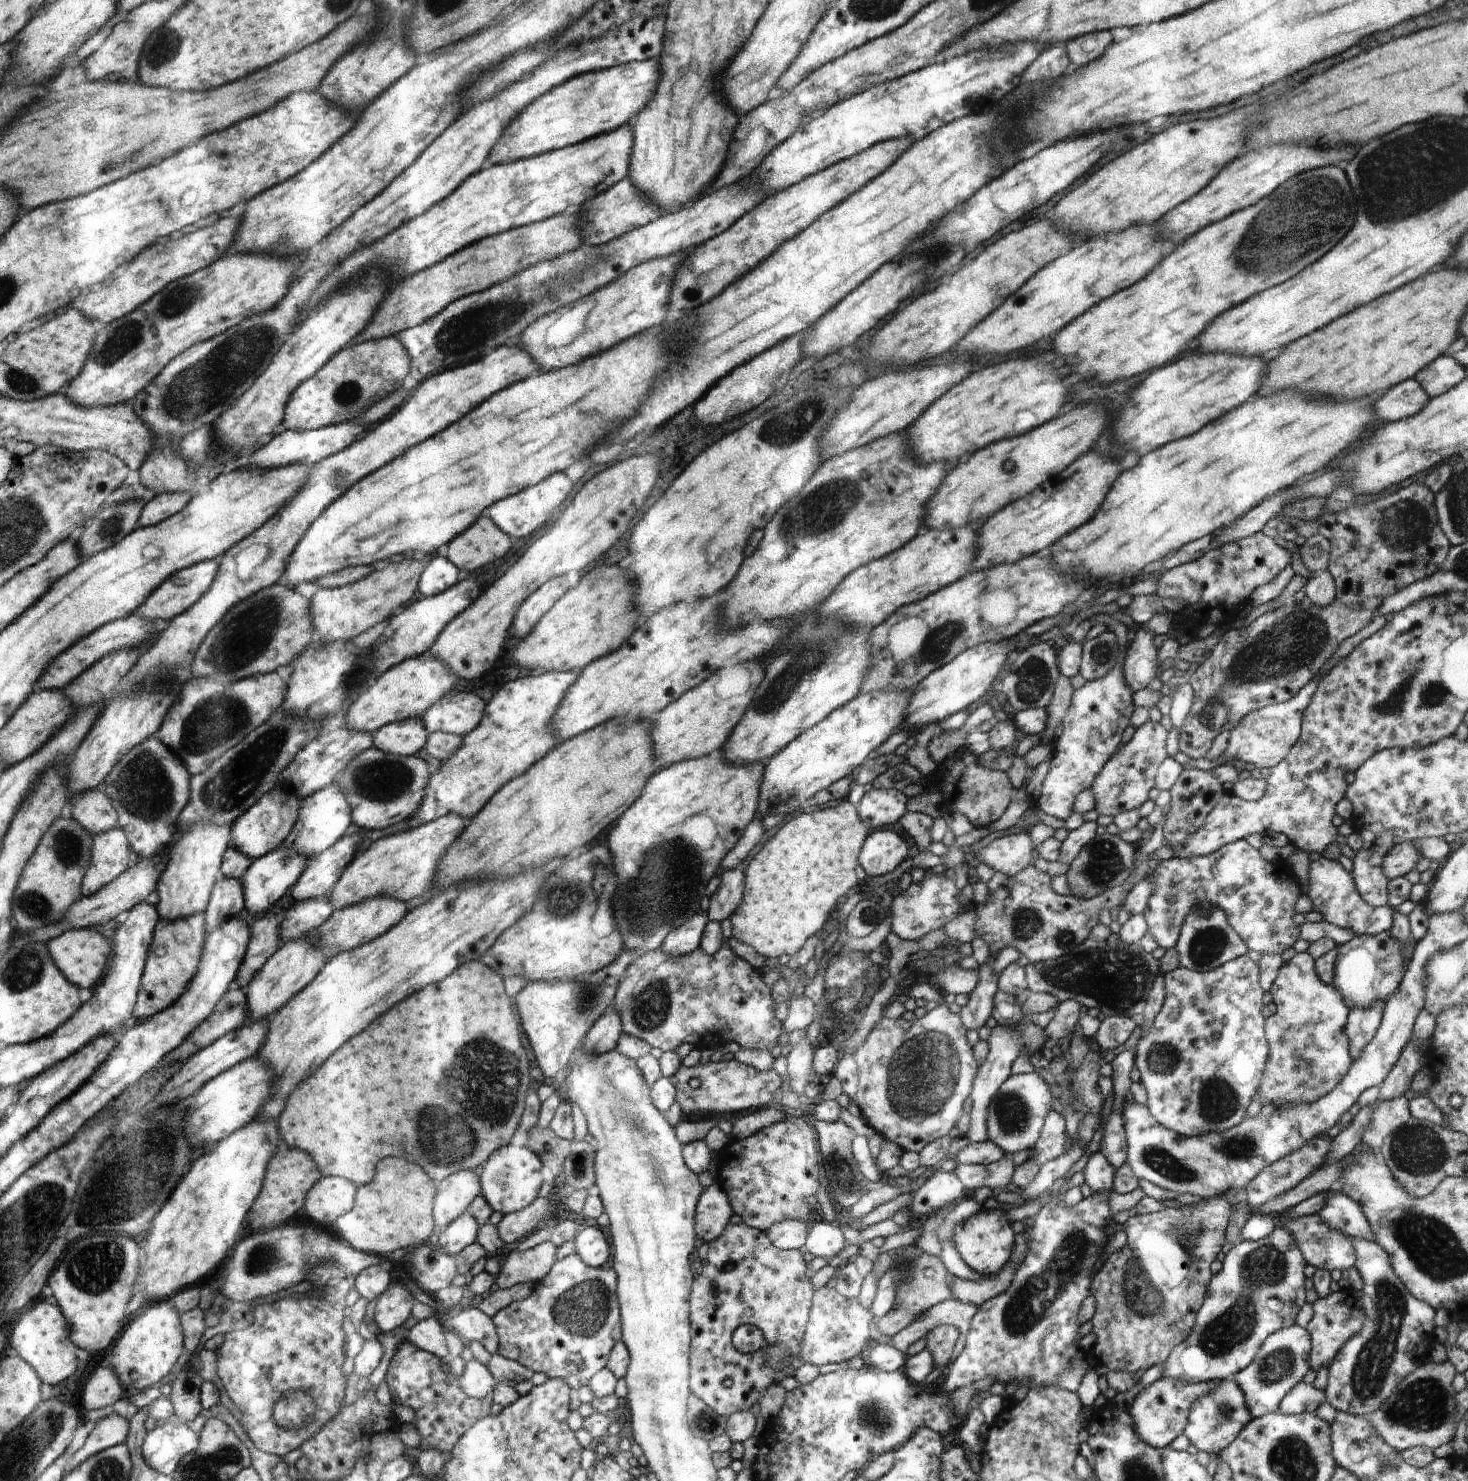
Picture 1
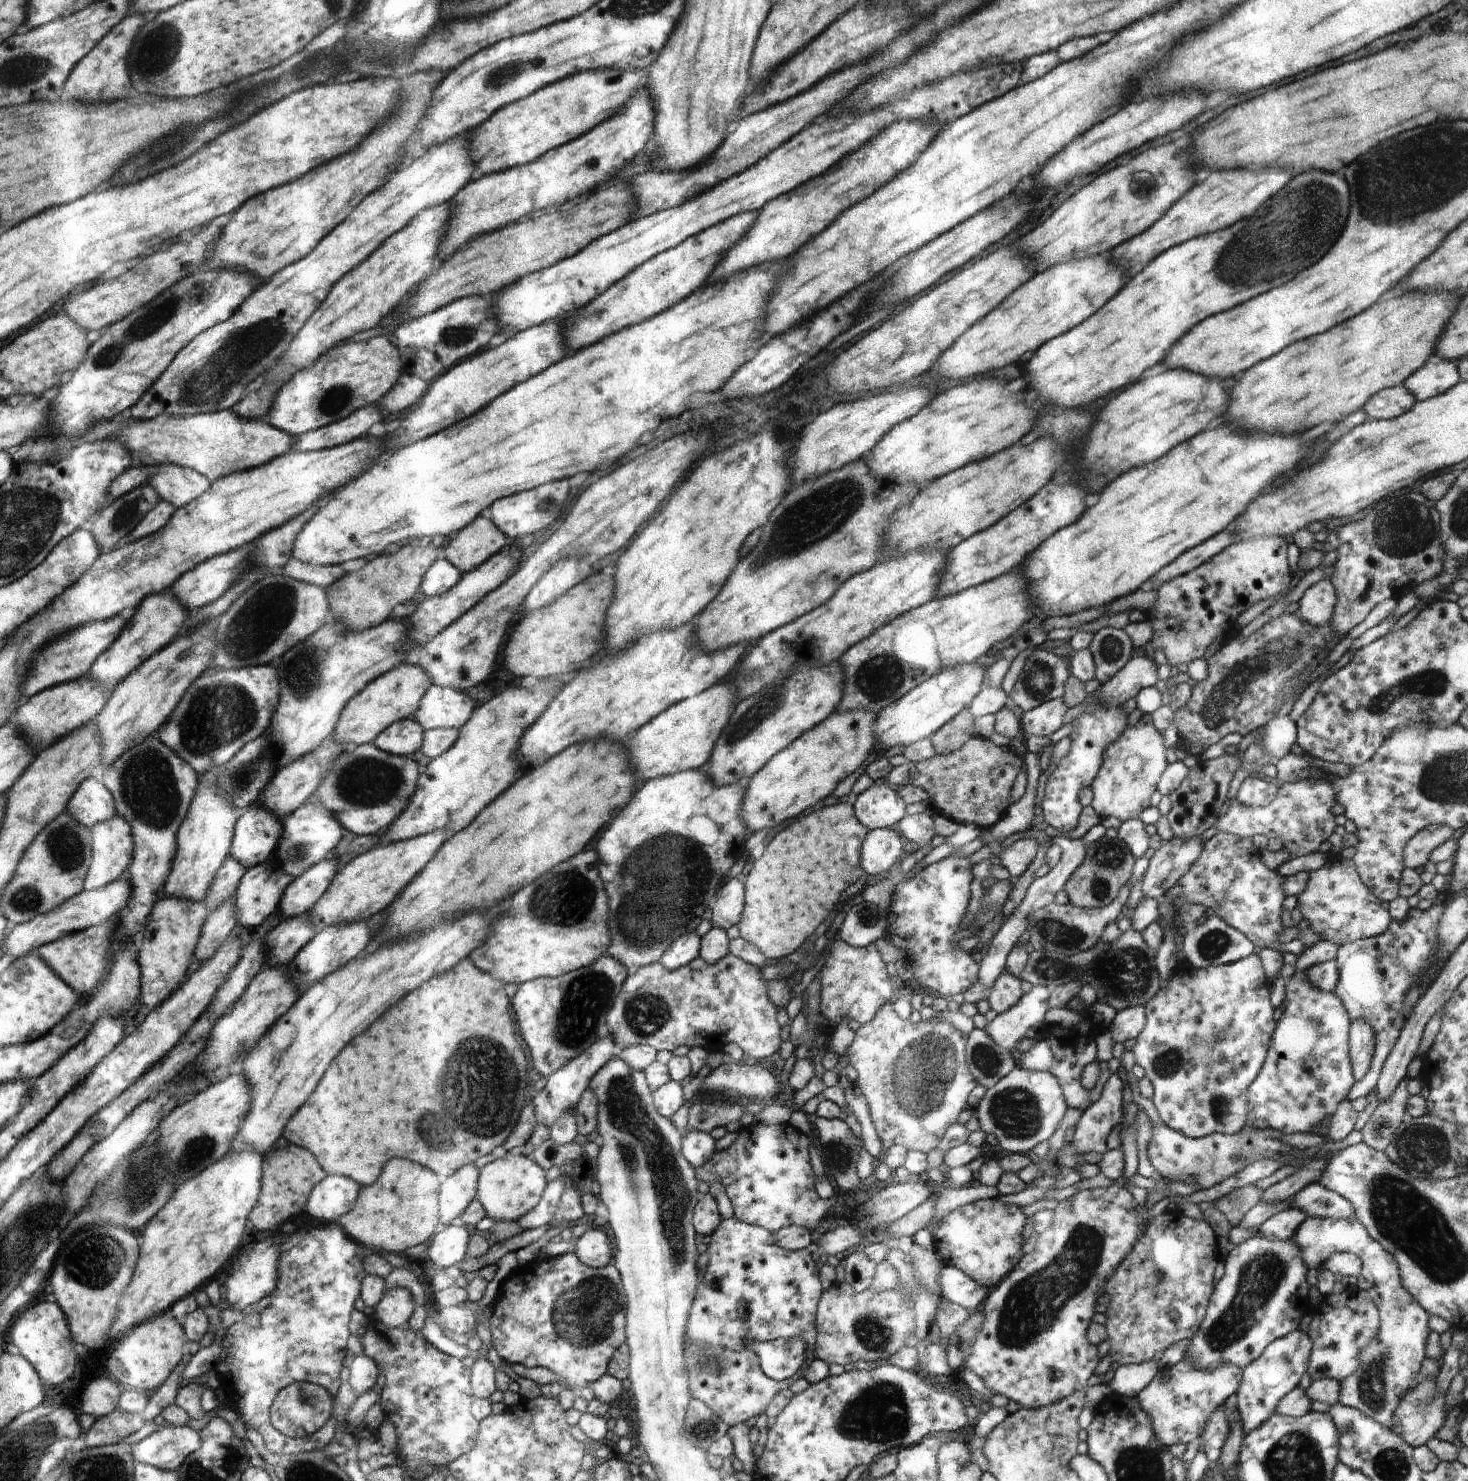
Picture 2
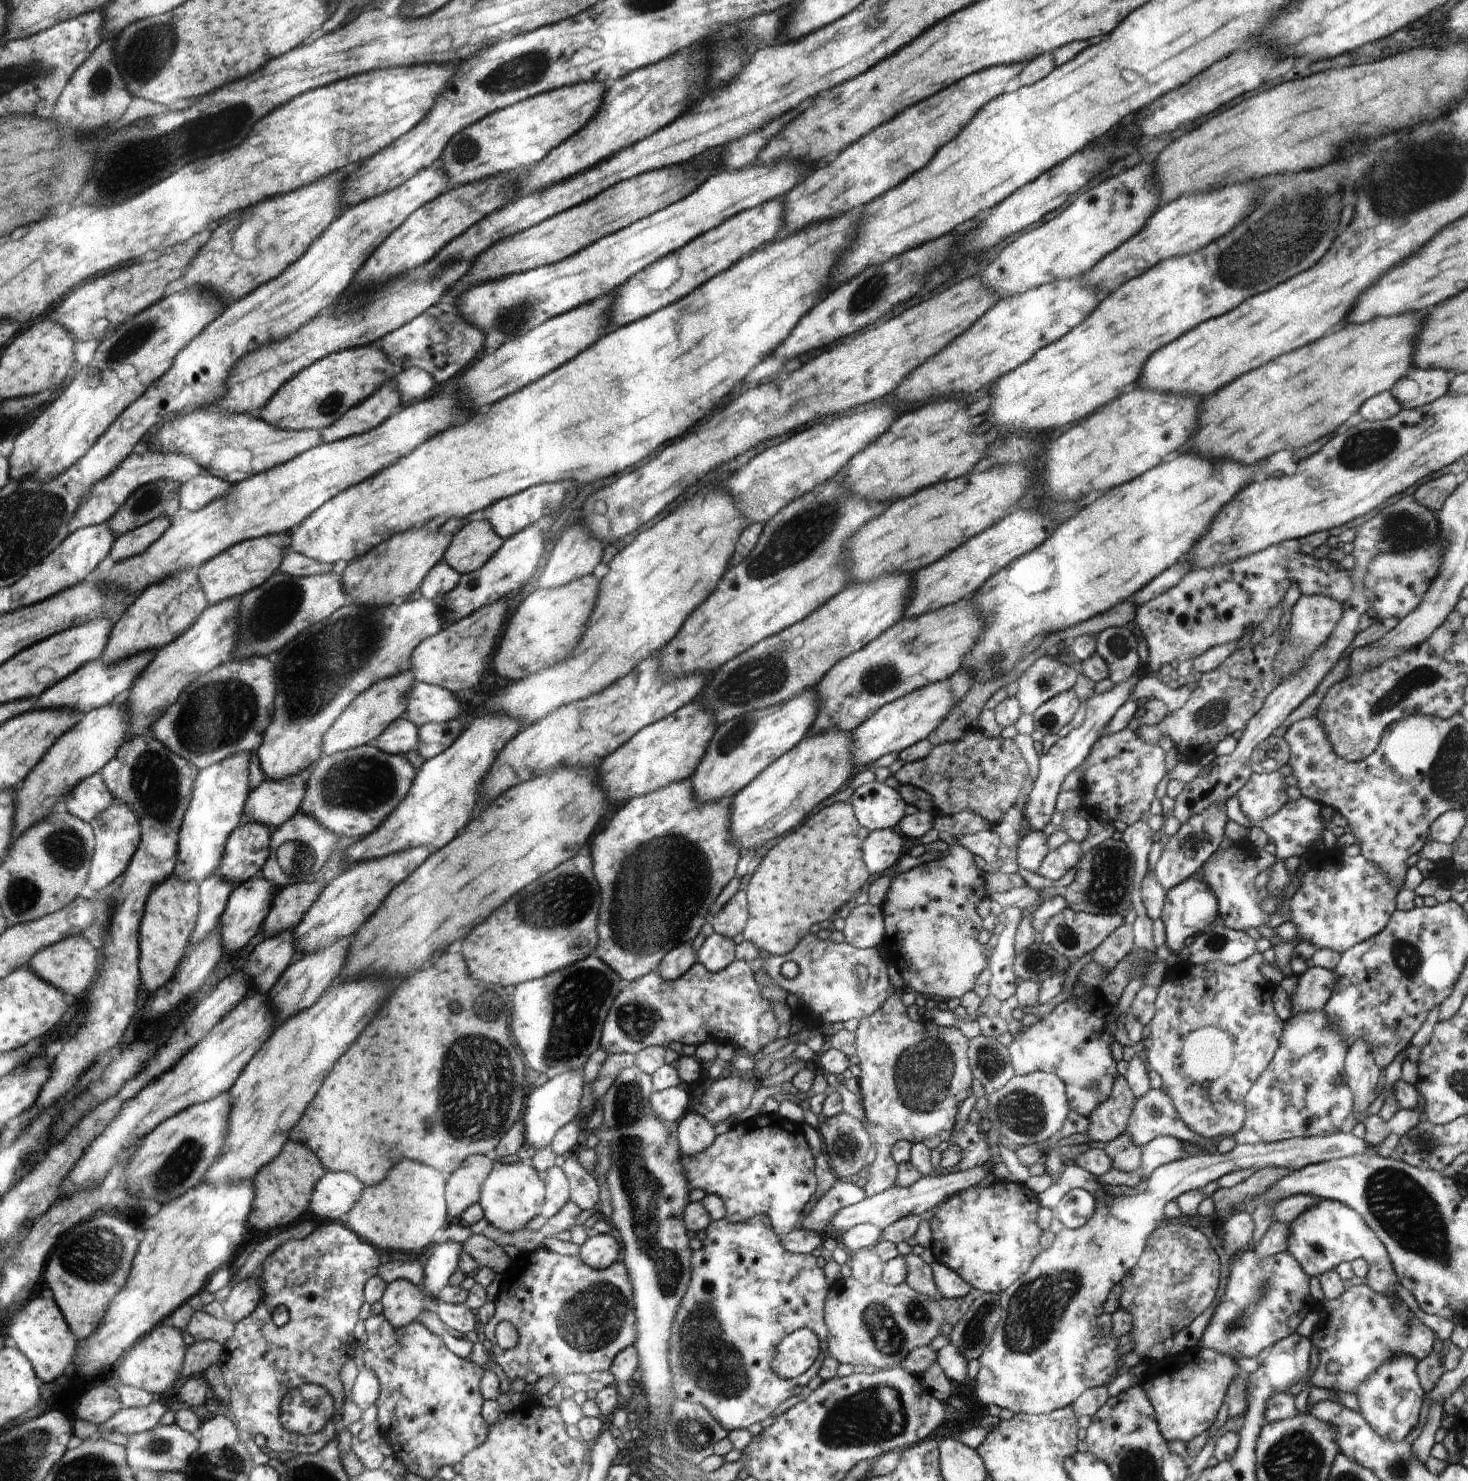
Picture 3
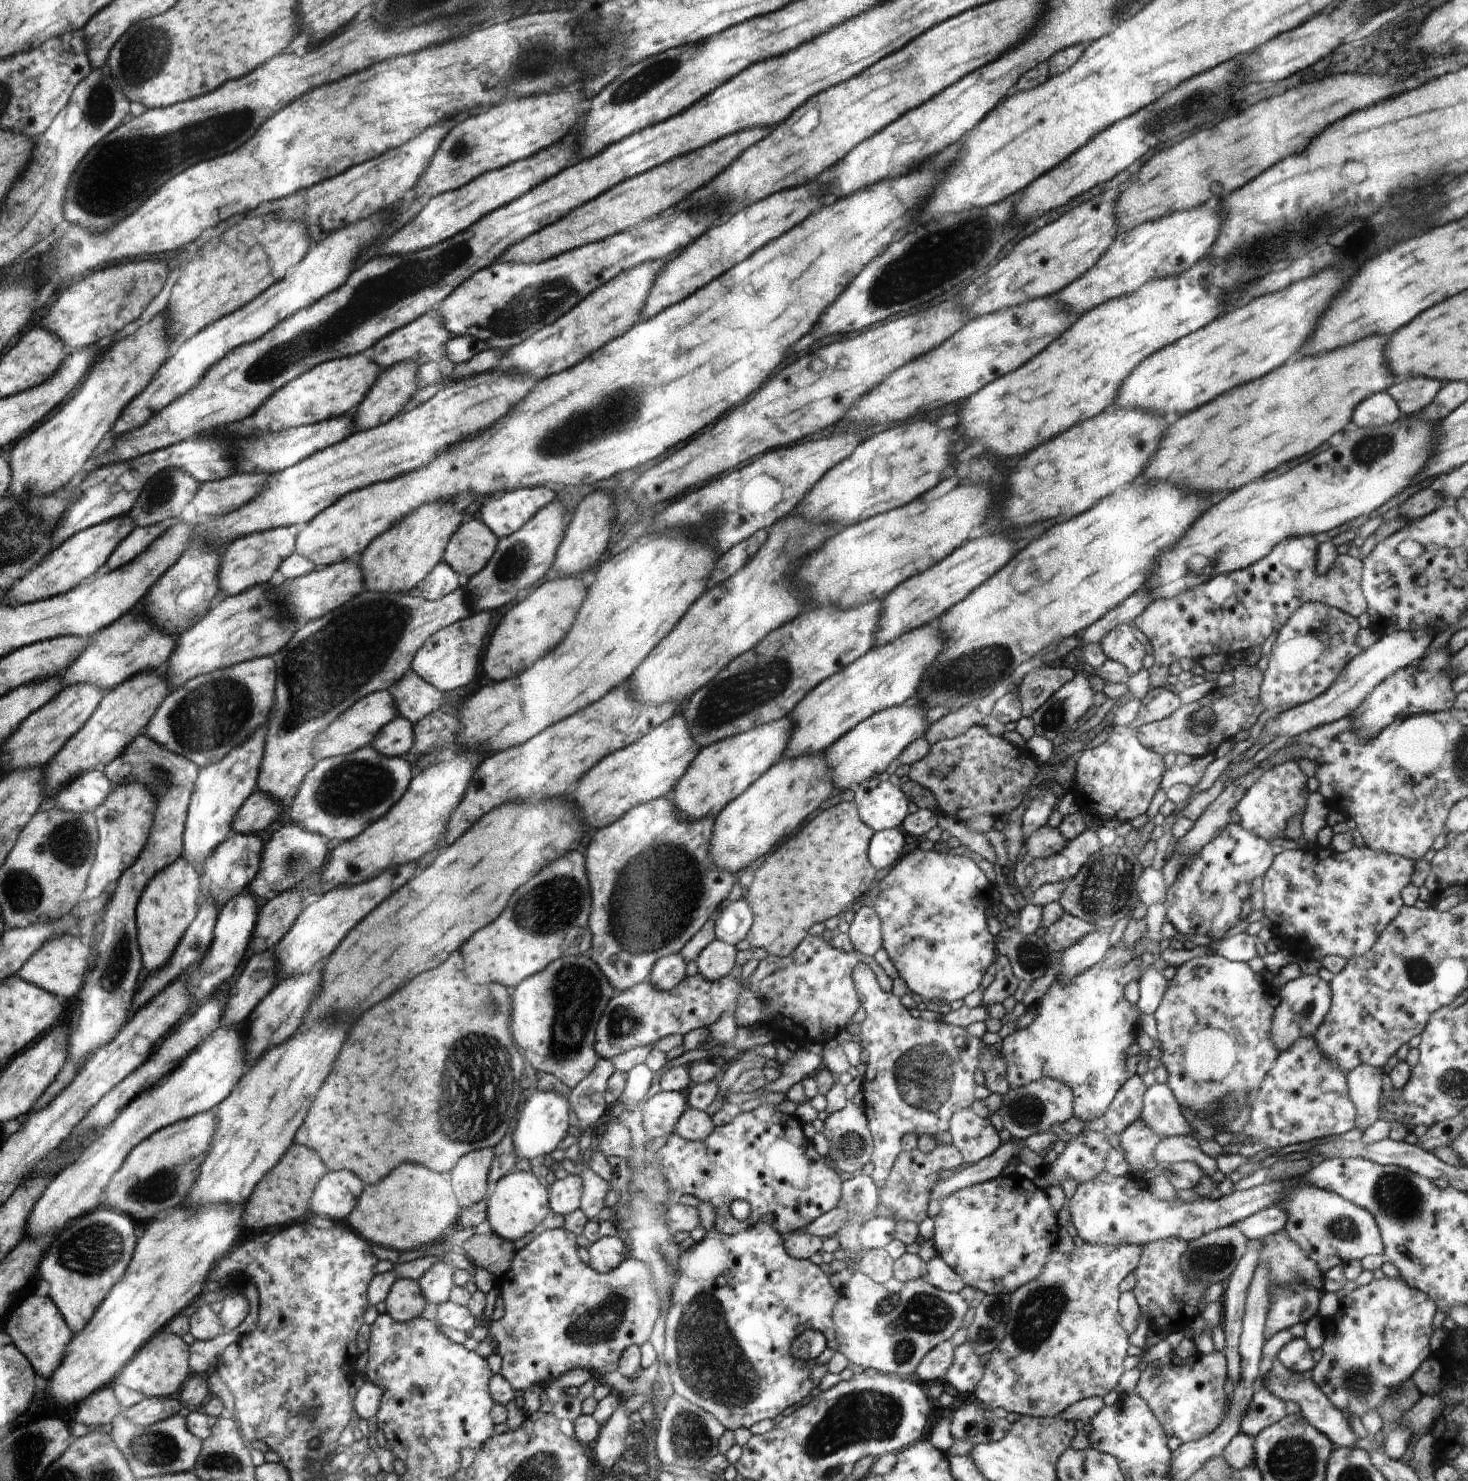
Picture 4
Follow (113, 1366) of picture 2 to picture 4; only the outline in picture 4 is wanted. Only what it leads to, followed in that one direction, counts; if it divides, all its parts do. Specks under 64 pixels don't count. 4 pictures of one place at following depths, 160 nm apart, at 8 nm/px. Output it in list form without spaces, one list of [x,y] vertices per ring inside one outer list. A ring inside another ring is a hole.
[[[159,1332],[130,1361],[122,1371],[122,1376],[118,1378],[118,1382],[143,1392],[148,1397],[172,1397],[172,1394],[178,1392],[180,1386],[188,1380],[190,1369],[188,1368],[188,1346],[175,1334]]]

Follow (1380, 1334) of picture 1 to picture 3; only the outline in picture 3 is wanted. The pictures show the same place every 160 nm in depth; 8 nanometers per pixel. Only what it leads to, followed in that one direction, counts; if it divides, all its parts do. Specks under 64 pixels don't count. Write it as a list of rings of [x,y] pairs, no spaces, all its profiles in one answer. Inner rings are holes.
[[[1322,1199],[1309,1206],[1295,1222],[1289,1225],[1287,1250],[1299,1262],[1309,1276],[1320,1276],[1323,1272],[1335,1269],[1341,1262],[1364,1259],[1369,1264],[1368,1285],[1376,1292],[1397,1296],[1398,1277],[1384,1245],[1365,1220],[1353,1208],[1340,1201]],[[1396,1355],[1390,1362],[1382,1365],[1374,1377],[1359,1384],[1354,1392],[1358,1396],[1361,1415],[1368,1424],[1381,1437],[1394,1443],[1404,1441],[1420,1420],[1418,1416],[1425,1390],[1415,1371],[1417,1362],[1413,1356]]]

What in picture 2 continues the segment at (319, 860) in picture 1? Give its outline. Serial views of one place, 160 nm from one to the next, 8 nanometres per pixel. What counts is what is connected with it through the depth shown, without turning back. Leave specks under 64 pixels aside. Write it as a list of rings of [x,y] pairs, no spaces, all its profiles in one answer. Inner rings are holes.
[[[331,858],[297,876],[286,888],[277,912],[286,919],[310,912],[336,876],[336,865],[334,858]]]

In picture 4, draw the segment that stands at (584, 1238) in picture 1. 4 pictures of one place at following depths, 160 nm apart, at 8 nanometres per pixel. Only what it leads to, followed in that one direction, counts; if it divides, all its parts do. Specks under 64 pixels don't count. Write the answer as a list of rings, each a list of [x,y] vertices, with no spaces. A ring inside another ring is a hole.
[[[600,1238],[588,1248],[588,1252],[590,1252],[590,1266],[604,1273],[609,1273],[627,1258],[626,1246],[620,1238]]]

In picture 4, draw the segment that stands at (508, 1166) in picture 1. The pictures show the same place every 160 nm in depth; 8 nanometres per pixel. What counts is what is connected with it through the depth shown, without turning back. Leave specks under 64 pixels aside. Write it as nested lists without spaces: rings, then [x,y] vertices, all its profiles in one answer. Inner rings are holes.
[[[514,1170],[504,1175],[495,1185],[494,1192],[487,1200],[488,1222],[491,1229],[506,1240],[520,1240],[522,1236],[530,1234],[536,1224],[540,1224],[544,1220],[544,1216],[548,1214],[548,1198],[546,1198],[546,1190],[540,1186],[540,1182],[536,1180],[536,1174],[531,1171]]]

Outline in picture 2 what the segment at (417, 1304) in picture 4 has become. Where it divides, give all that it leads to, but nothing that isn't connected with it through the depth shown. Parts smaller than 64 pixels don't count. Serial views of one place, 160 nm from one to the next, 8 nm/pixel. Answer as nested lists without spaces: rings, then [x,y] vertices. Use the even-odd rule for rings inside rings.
[[[392,1289],[385,1293],[382,1300],[376,1305],[375,1316],[378,1317],[386,1326],[400,1326],[406,1322],[416,1304],[414,1298],[406,1290]]]

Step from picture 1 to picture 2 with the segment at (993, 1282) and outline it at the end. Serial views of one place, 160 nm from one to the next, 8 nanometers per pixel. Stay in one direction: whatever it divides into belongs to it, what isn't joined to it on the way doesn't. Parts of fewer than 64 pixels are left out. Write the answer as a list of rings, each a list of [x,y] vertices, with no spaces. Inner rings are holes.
[[[945,1265],[940,1269],[938,1284],[942,1298],[966,1310],[976,1309],[984,1303],[987,1291],[974,1279],[954,1265]]]

